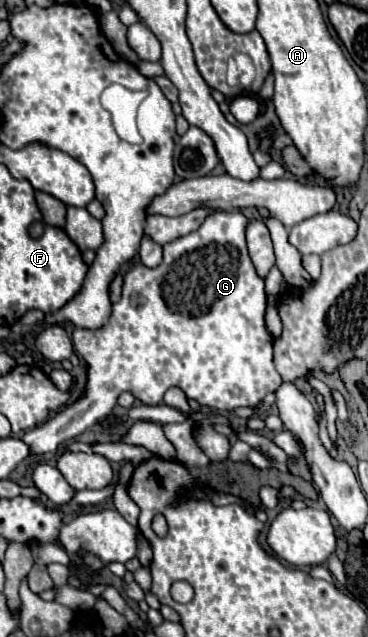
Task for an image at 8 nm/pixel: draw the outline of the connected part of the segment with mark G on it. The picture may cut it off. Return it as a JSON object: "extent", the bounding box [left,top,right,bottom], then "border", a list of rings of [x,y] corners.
{"extent":[20,212,282,454],"border":[[[212,212],[198,230],[164,244],[164,260],[160,266],[148,268],[142,262],[130,266],[130,270],[124,274],[122,298],[112,306],[108,322],[96,330],[74,330],[74,350],[88,364],[86,388],[74,404],[66,406],[42,426],[36,426],[20,436],[34,446],[34,454],[56,452],[60,444],[74,440],[86,428],[106,418],[122,392],[130,392],[136,400],[156,406],[162,402],[164,392],[170,386],[178,386],[200,406],[216,408],[220,412],[234,412],[240,406],[260,404],[266,394],[274,392],[282,384],[282,378],[272,362],[274,338],[264,320],[264,280],[258,276],[246,250],[246,222],[248,220],[242,212]]]}

